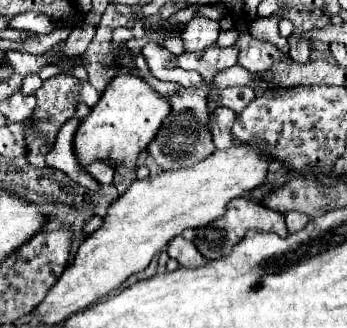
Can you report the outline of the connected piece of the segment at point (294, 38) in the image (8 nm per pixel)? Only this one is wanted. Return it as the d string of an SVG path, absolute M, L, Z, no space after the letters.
M292 33L288 37L288 43L290 43L290 57L298 63L306 63L308 57L310 57L310 41L304 37L300 37L300 33Z

